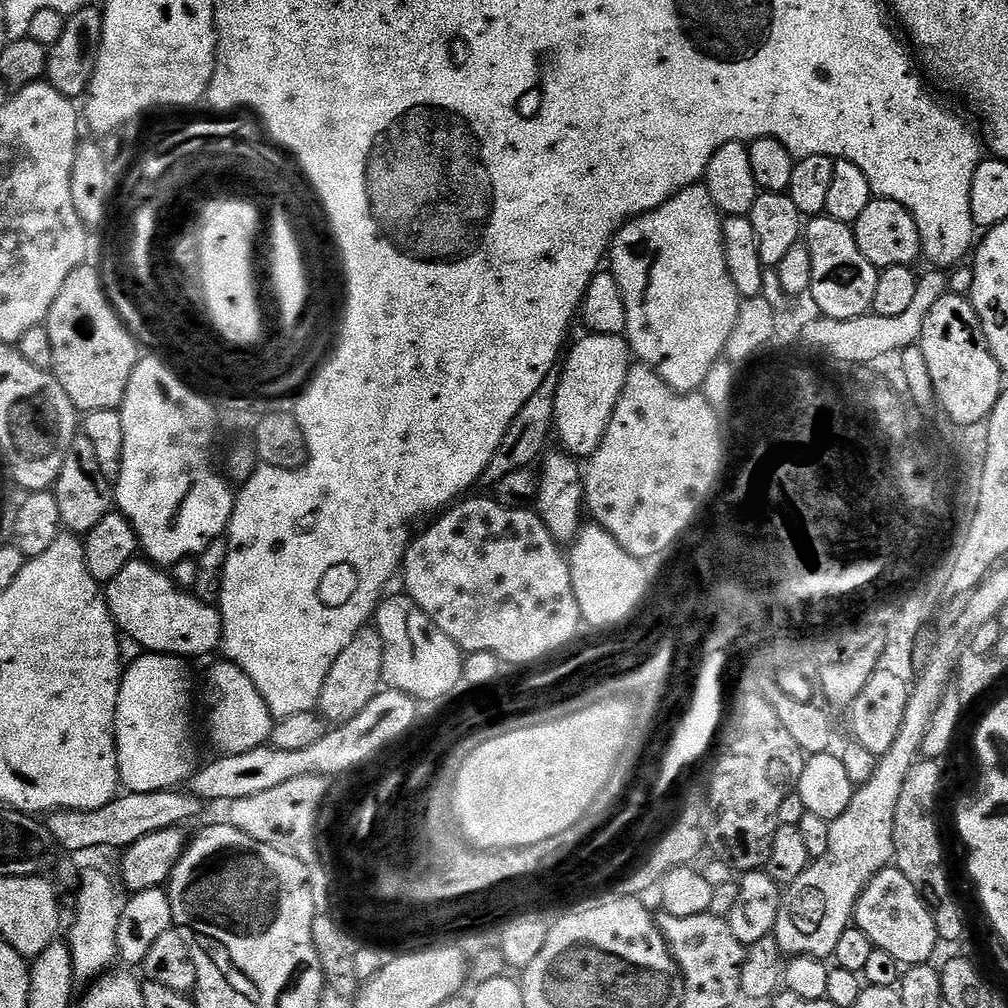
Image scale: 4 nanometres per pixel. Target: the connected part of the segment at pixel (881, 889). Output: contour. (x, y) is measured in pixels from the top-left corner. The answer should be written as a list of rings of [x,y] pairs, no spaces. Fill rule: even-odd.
[[[894,866],[884,868],[864,888],[853,912],[855,927],[860,928],[873,947],[886,950],[902,966],[927,964],[940,944],[937,927],[929,908],[901,871]]]

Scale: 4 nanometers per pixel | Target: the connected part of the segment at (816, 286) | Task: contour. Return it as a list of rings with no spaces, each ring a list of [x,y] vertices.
[[[826,214],[814,216],[807,221],[802,240],[810,250],[810,300],[820,307],[819,315],[829,320],[853,320],[869,315],[880,272],[870,262],[870,258],[858,250],[853,225],[838,222]]]

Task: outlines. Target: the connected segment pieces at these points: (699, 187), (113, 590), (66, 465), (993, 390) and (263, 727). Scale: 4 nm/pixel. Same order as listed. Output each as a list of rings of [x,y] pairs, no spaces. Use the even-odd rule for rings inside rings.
[[[703,183],[692,184],[653,212],[624,224],[612,239],[610,271],[626,302],[626,339],[639,363],[652,368],[675,392],[696,394],[706,374],[724,356],[724,347],[738,318],[741,296],[726,270],[722,213]]]
[[[134,558],[122,566],[106,585],[106,599],[117,629],[149,653],[193,658],[219,649],[222,639],[219,611],[191,591],[180,588],[163,567],[147,559]]]
[[[78,434],[70,442],[70,450],[66,450],[66,458],[62,458],[62,470],[58,474],[54,491],[58,498],[58,514],[61,525],[69,533],[87,534],[106,518],[114,508],[113,481],[102,474],[96,451],[92,449],[90,438]]]
[[[953,294],[938,298],[934,310],[930,310],[930,314],[926,314],[926,322],[922,326],[918,346],[926,358],[928,373],[936,391],[935,403],[940,404],[939,407],[943,412],[962,426],[987,420],[998,402],[1000,393],[1005,391],[1004,380],[1006,380],[1006,376],[1000,371],[1000,364],[994,358],[988,345],[984,327],[980,325],[980,319],[974,310],[971,299],[967,295],[955,296]]]
[[[219,662],[208,672],[204,680],[204,708],[208,711],[208,736],[217,749],[217,753],[233,756],[234,754],[246,754],[250,750],[258,750],[265,747],[272,739],[272,725],[274,717],[262,694],[258,694],[258,686],[246,678],[246,674],[237,664],[231,662]]]

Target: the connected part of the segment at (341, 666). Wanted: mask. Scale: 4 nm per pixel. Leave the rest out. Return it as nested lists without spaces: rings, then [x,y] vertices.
[[[365,626],[362,631],[353,636],[350,646],[334,658],[334,666],[330,674],[326,674],[326,682],[322,686],[318,711],[329,725],[339,726],[350,722],[350,718],[358,718],[374,697],[382,691],[382,662],[384,647],[382,638],[375,627]]]

